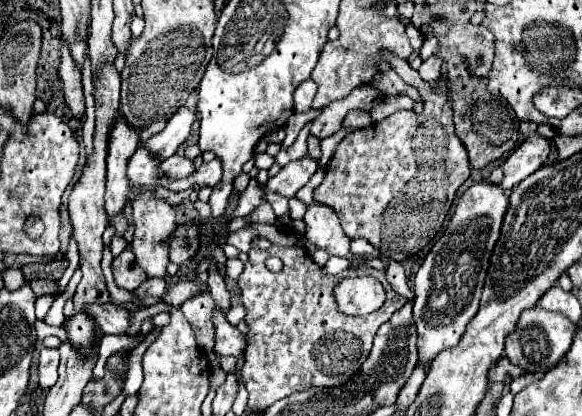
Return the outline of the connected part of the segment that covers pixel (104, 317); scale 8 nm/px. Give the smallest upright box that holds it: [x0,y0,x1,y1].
[95,303,131,335]

